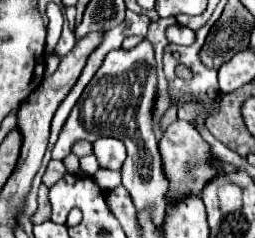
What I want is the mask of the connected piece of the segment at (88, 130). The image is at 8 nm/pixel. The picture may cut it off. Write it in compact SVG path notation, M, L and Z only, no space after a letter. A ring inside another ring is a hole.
M143 39L131 51L125 51L125 49L111 51L105 57L97 75L87 85L79 103L73 107L67 123L63 125L59 139L53 147L53 159L65 159L69 155L71 145L79 139L87 139L91 143L99 137L121 139L127 147L127 163L123 165L123 171L121 171L123 185L131 193L137 211L151 205L153 221L161 221L167 209L163 201L163 193L167 191L167 179L163 177L157 139L151 131L153 127L151 105L155 97L155 85L157 85L157 75L155 75L153 47L147 39ZM135 83L145 83L145 89L133 89Z

